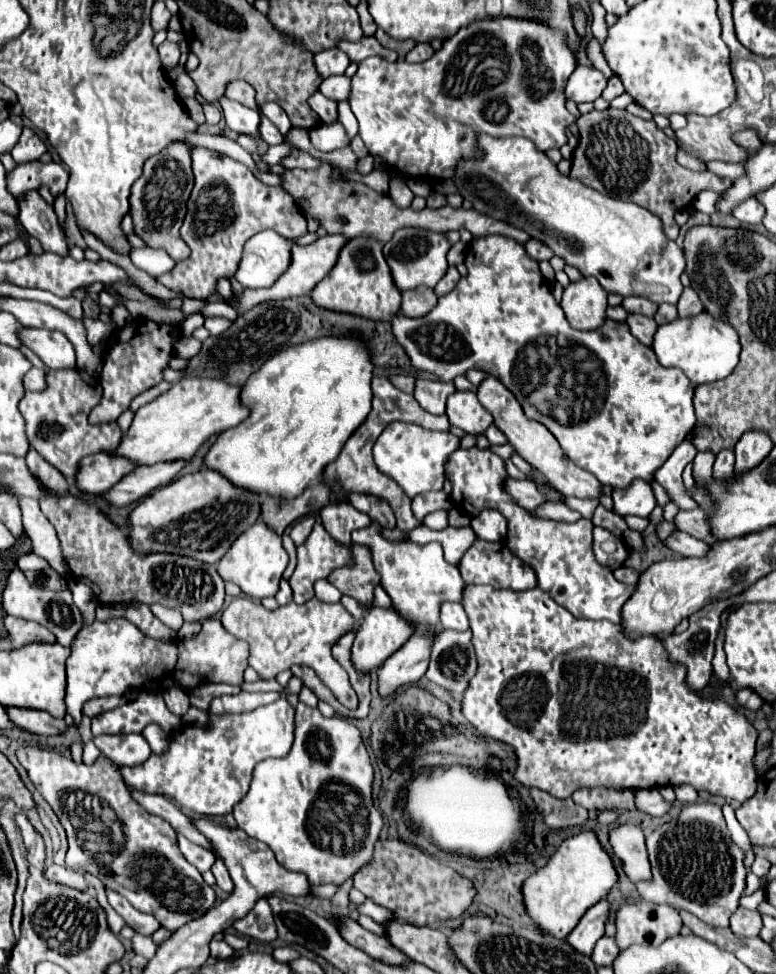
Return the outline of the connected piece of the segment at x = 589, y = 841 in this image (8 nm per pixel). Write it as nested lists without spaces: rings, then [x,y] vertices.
[[[584,830],[576,836],[566,838],[554,856],[548,860],[544,868],[534,872],[522,886],[524,904],[530,918],[538,924],[538,928],[554,938],[566,938],[582,914],[594,906],[598,900],[606,898],[610,888],[618,882],[618,874],[614,870],[614,862],[600,844],[594,830]]]

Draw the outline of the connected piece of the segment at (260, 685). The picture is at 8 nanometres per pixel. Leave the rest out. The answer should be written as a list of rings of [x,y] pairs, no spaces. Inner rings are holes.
[[[272,678],[272,680],[256,680],[256,682],[244,682],[242,686],[240,686],[242,690],[246,690],[246,692],[270,692],[270,690],[278,690],[278,692],[282,692],[284,688]]]

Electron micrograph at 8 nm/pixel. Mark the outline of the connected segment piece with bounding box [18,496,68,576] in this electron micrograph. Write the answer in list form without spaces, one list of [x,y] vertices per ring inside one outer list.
[[[18,496],[20,498],[20,510],[24,518],[24,528],[28,538],[32,540],[32,550],[38,556],[44,556],[44,560],[62,576],[68,574],[66,560],[62,560],[62,550],[60,550],[60,540],[58,534],[54,532],[54,526],[42,516],[42,510],[38,506],[38,500]]]

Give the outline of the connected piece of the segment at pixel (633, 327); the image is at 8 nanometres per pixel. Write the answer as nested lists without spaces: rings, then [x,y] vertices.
[[[630,314],[626,322],[628,322],[628,326],[630,326],[630,332],[632,332],[644,346],[652,346],[654,332],[656,332],[656,328],[658,328],[658,324],[656,324],[652,318],[638,316],[638,314]]]

